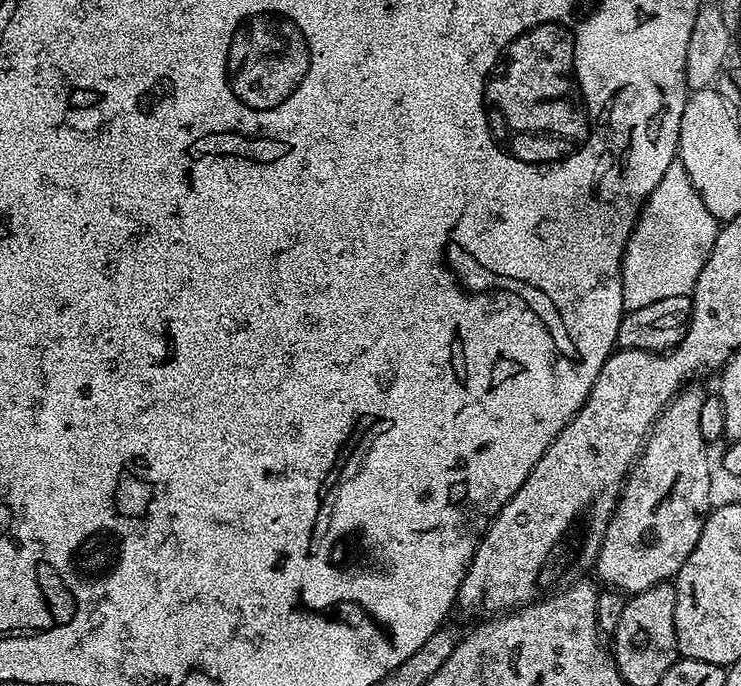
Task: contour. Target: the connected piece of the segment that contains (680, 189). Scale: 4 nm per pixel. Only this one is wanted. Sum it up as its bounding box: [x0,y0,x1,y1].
[622,159,721,313]

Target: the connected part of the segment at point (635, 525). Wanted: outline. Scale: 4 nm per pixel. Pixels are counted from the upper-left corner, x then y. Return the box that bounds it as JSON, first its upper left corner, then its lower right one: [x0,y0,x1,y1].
[594,384,712,595]

